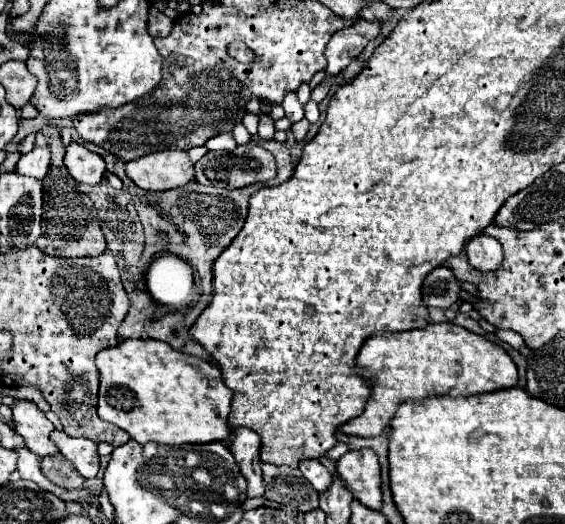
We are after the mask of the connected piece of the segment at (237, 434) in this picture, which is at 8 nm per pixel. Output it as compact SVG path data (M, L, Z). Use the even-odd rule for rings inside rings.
M239 427L231 433L231 443L229 443L231 453L235 455L235 461L241 469L241 473L247 479L247 495L249 497L259 497L265 493L265 485L263 485L263 475L261 475L261 439L257 437L257 433L253 433L251 429Z

